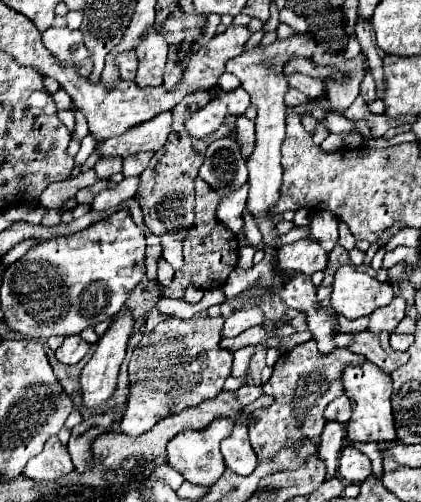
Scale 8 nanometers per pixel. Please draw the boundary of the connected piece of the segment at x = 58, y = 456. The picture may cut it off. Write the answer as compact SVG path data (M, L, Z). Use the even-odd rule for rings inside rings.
M51 436L43 452L27 462L23 474L35 482L47 482L47 480L59 480L67 476L71 470L75 470L75 466L71 464L67 446L63 446L57 440L57 436Z

